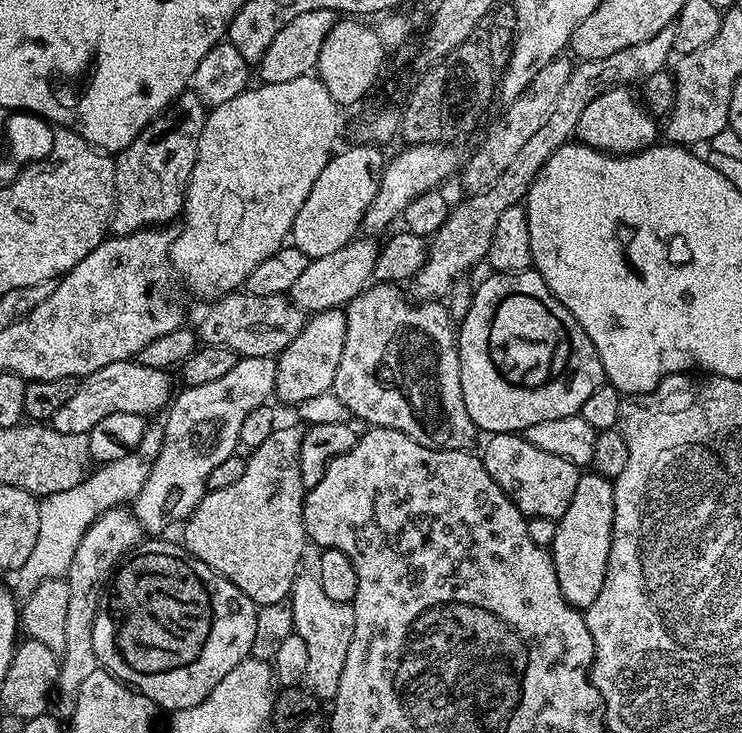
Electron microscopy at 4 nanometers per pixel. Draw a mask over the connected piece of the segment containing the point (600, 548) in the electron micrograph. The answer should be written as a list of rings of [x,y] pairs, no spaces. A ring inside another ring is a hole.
[[[585,471],[578,478],[578,487],[574,490],[574,498],[570,498],[570,506],[566,506],[566,514],[562,514],[556,525],[556,533],[550,547],[554,574],[558,574],[558,586],[562,586],[562,598],[575,608],[587,610],[602,591],[602,582],[606,582],[606,566],[610,556],[612,541],[612,522],[614,520],[614,490],[613,481],[597,472]]]

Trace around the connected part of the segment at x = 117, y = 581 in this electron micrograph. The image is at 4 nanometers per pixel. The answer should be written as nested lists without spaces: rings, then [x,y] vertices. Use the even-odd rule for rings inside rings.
[[[168,538],[145,539],[116,565],[116,571],[112,573],[106,591],[100,597],[100,606],[94,618],[94,654],[99,667],[124,683],[131,684],[133,689],[141,692],[146,699],[153,700],[157,709],[169,708],[169,713],[175,714],[201,704],[210,694],[210,690],[214,690],[214,686],[218,686],[218,682],[222,682],[222,678],[226,678],[226,674],[234,670],[234,666],[249,659],[254,642],[254,622],[258,606],[246,594],[242,594],[238,586],[234,586],[226,577],[218,575],[213,568],[206,566],[206,562],[191,556],[187,548],[181,546],[177,541],[176,545],[174,541],[164,539]]]

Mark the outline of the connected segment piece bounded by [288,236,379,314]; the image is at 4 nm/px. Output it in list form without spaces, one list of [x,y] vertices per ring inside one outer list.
[[[357,236],[355,239],[326,254],[323,258],[308,262],[306,271],[294,282],[288,293],[291,303],[301,311],[311,314],[324,309],[343,307],[367,287],[373,274],[374,262],[377,261],[379,245],[368,236]]]

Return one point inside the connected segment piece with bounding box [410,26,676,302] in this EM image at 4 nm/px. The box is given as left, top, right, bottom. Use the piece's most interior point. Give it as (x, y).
(464, 239)

